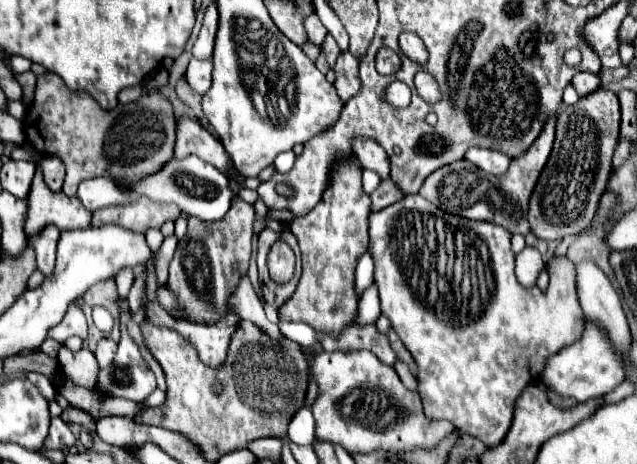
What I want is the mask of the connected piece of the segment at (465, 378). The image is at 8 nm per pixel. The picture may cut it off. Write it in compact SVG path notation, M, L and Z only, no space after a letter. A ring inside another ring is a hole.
M407 194L399 202L369 214L369 252L375 260L375 284L379 288L379 298L381 298L381 308L383 314L391 320L393 330L399 334L407 350L413 354L419 366L419 394L423 400L423 408L427 418L431 420L449 420L455 428L469 432L471 436L479 438L485 446L497 446L513 418L513 406L521 390L533 382L547 360L547 356L559 352L563 346L569 346L581 338L581 332L585 330L585 314L579 304L577 296L577 272L575 264L567 260L567 256L551 257L547 263L549 274L549 285L547 292L541 292L539 288L523 288L517 278L515 278L515 256L511 256L511 234L491 222L467 222L467 228L459 228L463 236L463 250L469 256L469 266L471 266L471 282L473 282L473 292L469 300L469 308L477 308L473 318L467 324L453 324L453 322L441 322L427 306L413 294L411 290L411 276L415 268L421 268L421 252L423 246L427 244L427 226L429 226L429 216L445 216L451 220L449 214L443 214L439 208L423 200L419 194Z

